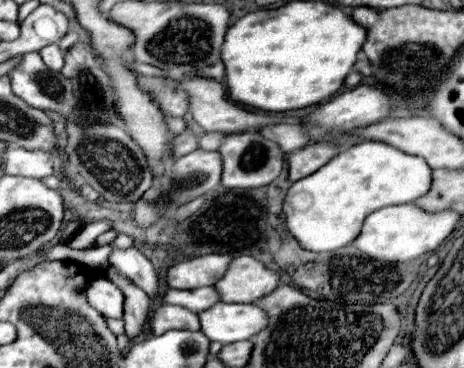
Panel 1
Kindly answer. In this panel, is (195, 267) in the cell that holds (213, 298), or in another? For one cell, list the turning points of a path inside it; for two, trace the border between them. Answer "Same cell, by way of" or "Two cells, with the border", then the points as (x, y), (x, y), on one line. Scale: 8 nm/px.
Two cells, with the border (171, 288), (193, 290), (201, 287), (215, 286)

